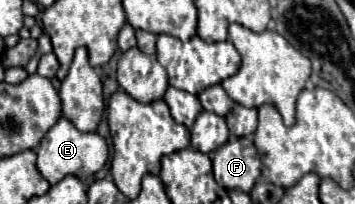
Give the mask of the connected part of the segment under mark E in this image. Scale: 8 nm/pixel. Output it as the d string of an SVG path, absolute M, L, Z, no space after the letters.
M61 117L41 139L37 149L37 169L41 175L55 185L65 175L77 175L79 179L87 179L89 175L97 173L109 157L109 149L105 139L99 133L81 133L69 119Z

